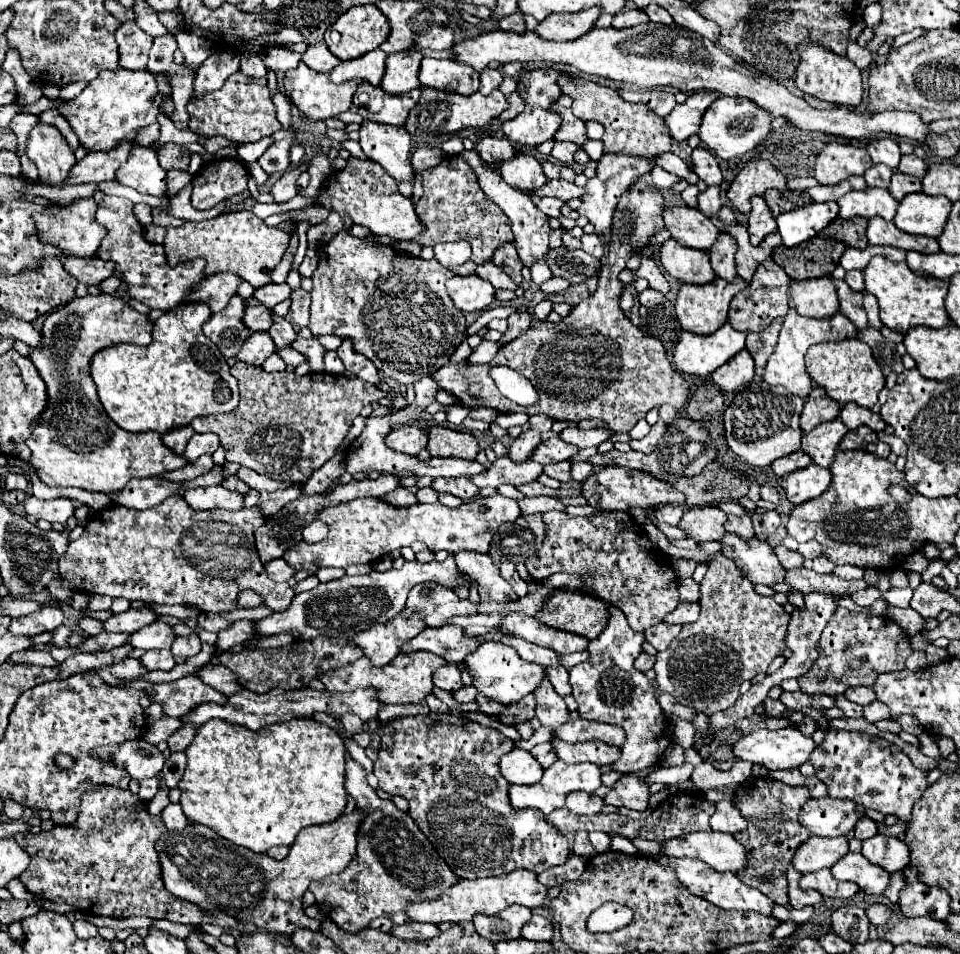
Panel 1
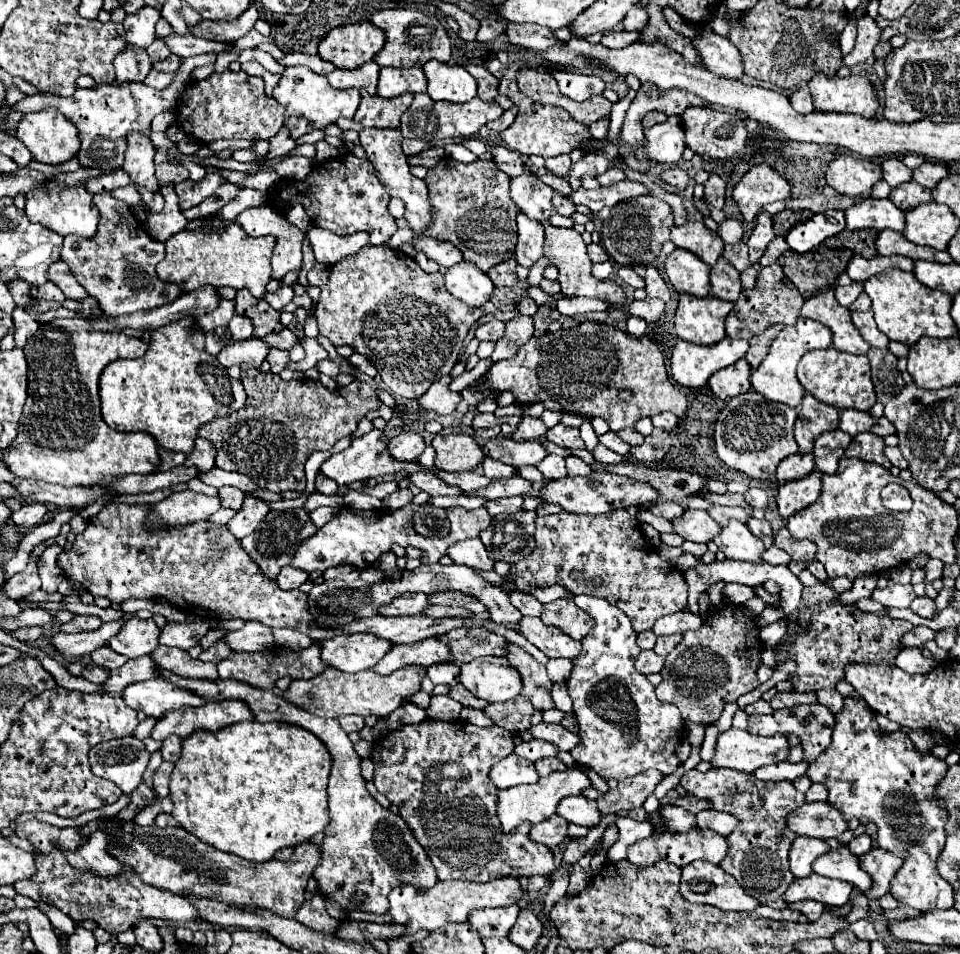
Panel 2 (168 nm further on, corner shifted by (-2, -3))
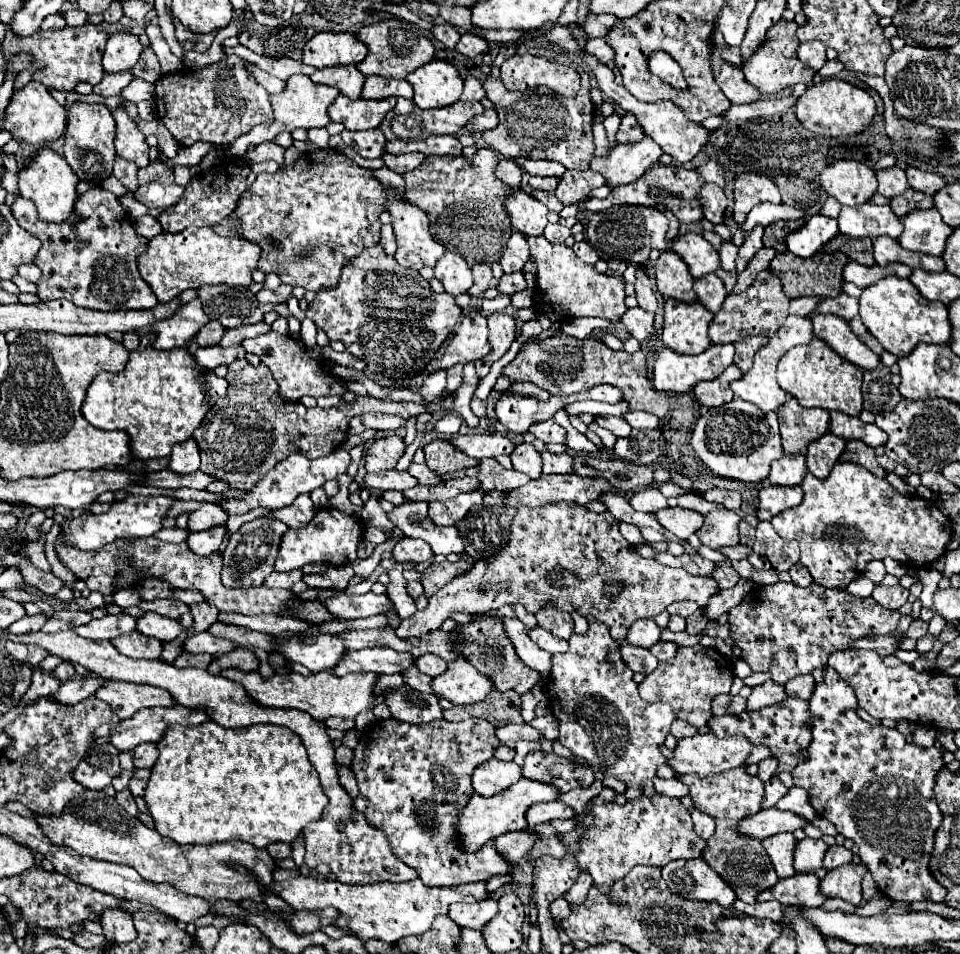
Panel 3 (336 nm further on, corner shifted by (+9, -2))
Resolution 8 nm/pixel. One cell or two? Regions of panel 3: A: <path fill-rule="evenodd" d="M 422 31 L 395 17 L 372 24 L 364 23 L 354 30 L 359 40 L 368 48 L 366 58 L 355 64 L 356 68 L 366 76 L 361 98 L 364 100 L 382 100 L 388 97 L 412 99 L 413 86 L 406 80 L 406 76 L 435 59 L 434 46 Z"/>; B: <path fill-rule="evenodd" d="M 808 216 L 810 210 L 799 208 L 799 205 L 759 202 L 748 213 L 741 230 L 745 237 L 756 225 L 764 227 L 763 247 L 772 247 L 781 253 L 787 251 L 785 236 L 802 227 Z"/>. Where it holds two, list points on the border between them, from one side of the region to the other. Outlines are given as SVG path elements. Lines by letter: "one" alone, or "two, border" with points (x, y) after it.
A: two, border (366, 76), (377, 74), (384, 77), (405, 79)
B: two, border (805, 220), (803, 218), (778, 220), (764, 227)

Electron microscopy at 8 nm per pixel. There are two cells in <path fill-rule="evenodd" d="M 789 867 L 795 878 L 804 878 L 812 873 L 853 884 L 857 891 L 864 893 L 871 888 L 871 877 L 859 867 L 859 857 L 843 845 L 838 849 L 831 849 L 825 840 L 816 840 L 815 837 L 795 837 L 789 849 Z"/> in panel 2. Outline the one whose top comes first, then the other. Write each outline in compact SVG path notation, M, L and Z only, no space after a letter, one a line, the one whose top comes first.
M795 837L789 849L789 867L795 878L804 878L812 875L812 866L817 857L829 852L830 847L825 840L816 840L815 837Z
M843 845L838 849L831 849L823 856L817 857L813 866L813 873L832 879L853 884L857 891L864 893L871 888L871 877L859 867L859 857Z

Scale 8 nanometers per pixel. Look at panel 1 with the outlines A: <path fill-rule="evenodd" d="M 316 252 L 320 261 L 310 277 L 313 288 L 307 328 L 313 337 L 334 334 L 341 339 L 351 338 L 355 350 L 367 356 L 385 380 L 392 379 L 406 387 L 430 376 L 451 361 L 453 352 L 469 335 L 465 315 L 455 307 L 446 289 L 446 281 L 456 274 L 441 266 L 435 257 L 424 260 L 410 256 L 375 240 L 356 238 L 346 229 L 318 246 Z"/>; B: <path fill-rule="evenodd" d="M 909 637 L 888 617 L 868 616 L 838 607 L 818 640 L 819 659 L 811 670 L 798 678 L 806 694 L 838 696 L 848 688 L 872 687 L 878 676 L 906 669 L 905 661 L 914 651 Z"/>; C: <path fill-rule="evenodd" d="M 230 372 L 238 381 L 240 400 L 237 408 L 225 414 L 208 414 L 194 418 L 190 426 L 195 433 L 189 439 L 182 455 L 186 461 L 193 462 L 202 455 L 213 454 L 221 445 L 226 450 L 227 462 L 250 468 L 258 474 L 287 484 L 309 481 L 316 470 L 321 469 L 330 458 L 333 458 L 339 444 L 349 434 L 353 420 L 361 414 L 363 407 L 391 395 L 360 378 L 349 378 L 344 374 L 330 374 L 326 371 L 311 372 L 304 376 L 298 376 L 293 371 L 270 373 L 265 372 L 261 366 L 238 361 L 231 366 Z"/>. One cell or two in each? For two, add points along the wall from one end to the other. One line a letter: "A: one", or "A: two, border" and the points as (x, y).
A: one
B: one
C: two, border (195, 433), (212, 431), (217, 435), (220, 444)

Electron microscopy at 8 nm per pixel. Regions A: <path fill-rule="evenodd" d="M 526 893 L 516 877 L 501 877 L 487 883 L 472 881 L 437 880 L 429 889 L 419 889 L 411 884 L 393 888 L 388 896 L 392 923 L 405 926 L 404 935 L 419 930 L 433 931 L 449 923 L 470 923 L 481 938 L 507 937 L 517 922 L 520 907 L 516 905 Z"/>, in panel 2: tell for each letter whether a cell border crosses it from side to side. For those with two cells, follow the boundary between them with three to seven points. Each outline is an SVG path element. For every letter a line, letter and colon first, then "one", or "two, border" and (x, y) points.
A: two, border (515, 904), (477, 908), (467, 916), (468, 921)

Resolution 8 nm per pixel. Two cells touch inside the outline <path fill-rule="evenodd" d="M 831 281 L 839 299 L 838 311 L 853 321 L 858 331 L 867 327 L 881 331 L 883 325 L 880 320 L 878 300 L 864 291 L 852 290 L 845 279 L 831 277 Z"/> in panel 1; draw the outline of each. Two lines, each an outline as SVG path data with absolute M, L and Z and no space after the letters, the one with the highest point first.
M831 277L833 286L839 299L839 312L844 314L844 317L849 318L853 321L858 331L868 327L868 316L865 313L863 302L864 302L864 291L852 290L847 285L845 279L837 279Z
M864 293L863 306L865 313L867 313L868 316L868 327L876 328L876 330L881 331L883 325L880 320L878 300L876 300L873 295Z

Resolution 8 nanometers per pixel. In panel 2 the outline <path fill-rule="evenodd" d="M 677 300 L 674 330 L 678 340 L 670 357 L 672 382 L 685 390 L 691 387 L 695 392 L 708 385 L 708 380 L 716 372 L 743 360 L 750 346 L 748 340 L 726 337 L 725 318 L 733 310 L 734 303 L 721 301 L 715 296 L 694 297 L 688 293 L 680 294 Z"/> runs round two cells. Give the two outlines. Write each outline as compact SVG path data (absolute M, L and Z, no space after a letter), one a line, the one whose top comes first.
M688 293L680 294L677 300L679 305L674 316L674 330L678 340L711 346L726 337L725 318L733 310L734 303L721 301L715 296L694 297Z
M725 337L719 343L711 346L697 345L696 343L677 340L670 357L670 370L673 376L672 382L685 390L689 390L687 387L691 387L692 392L695 392L697 388L708 385L708 380L716 372L730 367L730 365L735 364L737 361L743 360L749 347L748 340L731 339L731 337Z

